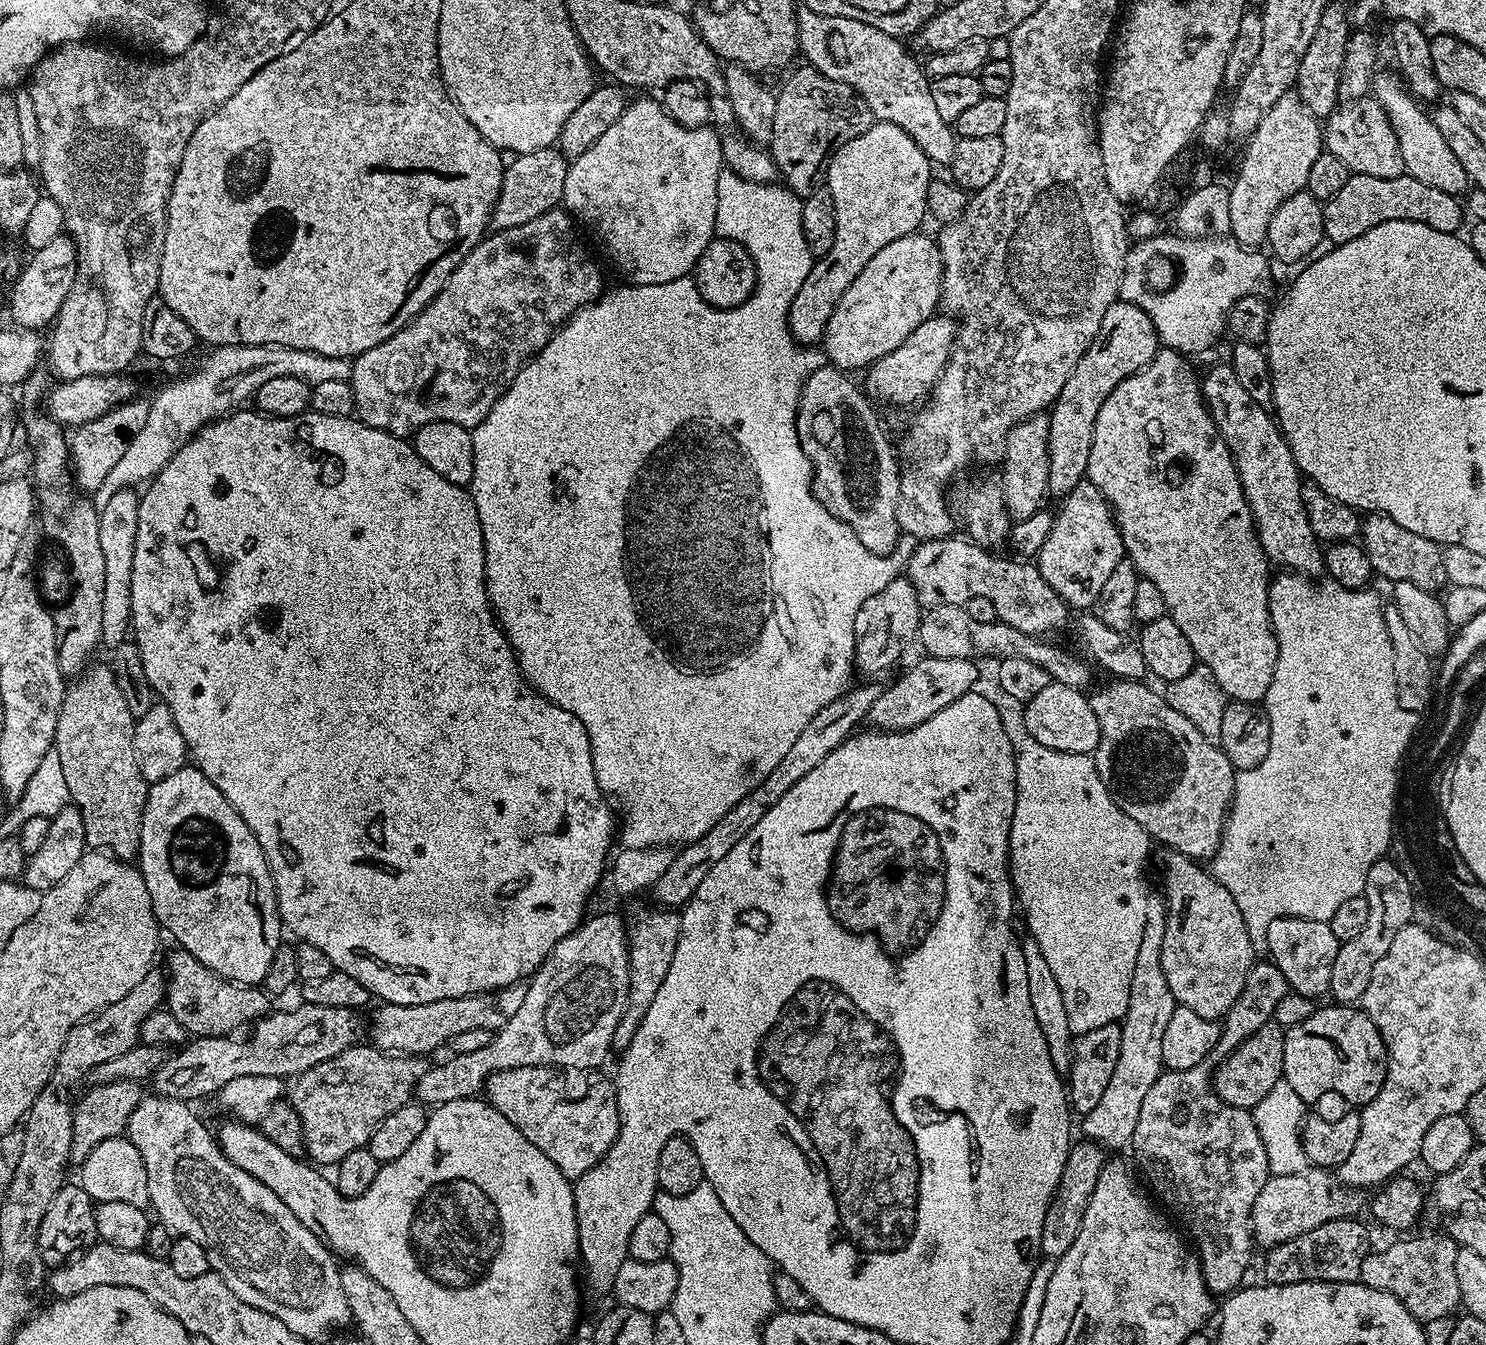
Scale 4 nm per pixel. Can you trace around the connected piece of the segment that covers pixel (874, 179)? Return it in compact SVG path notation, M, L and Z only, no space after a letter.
M873 122L858 138L846 142L826 165L826 187L834 198L834 246L813 263L806 282L794 294L788 328L792 337L805 346L816 346L824 339L826 322L838 306L838 298L862 274L862 266L890 242L911 236L928 210L928 186L934 179L934 165L922 154L918 142L900 126Z

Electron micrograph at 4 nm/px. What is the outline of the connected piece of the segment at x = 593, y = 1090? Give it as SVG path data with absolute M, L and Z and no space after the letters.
M522 1066L495 1072L486 1085L489 1104L516 1127L525 1138L570 1182L590 1170L610 1150L620 1129L620 1115L613 1081L596 1070Z

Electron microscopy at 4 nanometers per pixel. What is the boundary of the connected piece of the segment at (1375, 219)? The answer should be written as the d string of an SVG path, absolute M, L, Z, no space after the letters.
M1370 174L1349 175L1346 186L1334 194L1334 198L1323 201L1324 234L1333 245L1350 242L1358 234L1366 234L1382 222L1422 222L1434 226L1434 230L1459 233L1460 223L1466 220L1466 208L1457 197L1446 194L1426 182L1410 175L1394 178L1370 178Z

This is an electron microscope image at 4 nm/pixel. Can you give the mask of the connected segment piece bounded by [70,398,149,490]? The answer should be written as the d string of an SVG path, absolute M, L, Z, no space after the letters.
M143 398L128 400L119 404L114 410L102 414L100 418L94 418L94 422L86 422L75 429L76 433L70 436L70 471L74 477L77 489L89 488L95 490L106 482L106 474L114 470L114 465L126 454L126 446L134 442L138 430L146 426L146 414L149 401Z

